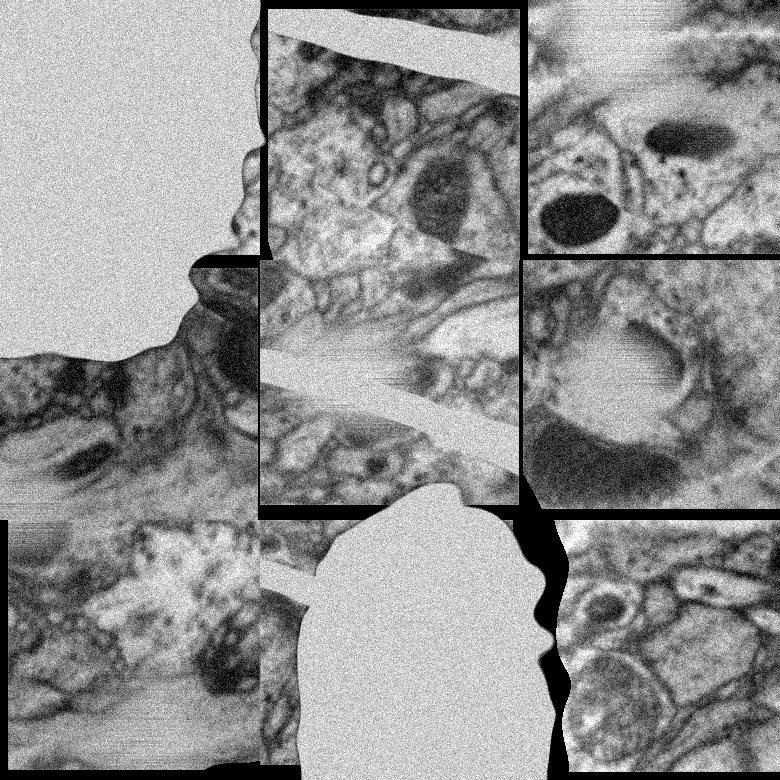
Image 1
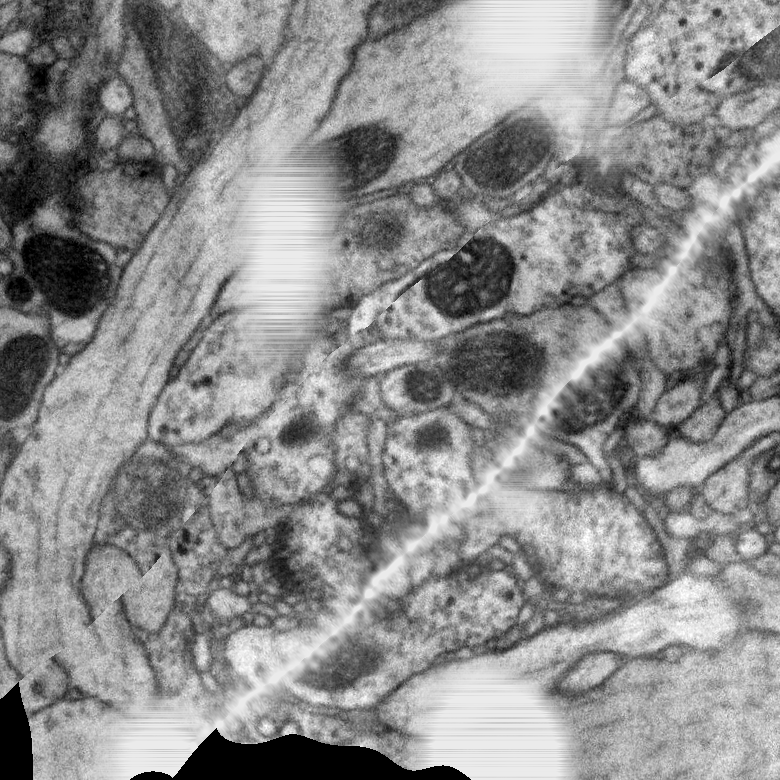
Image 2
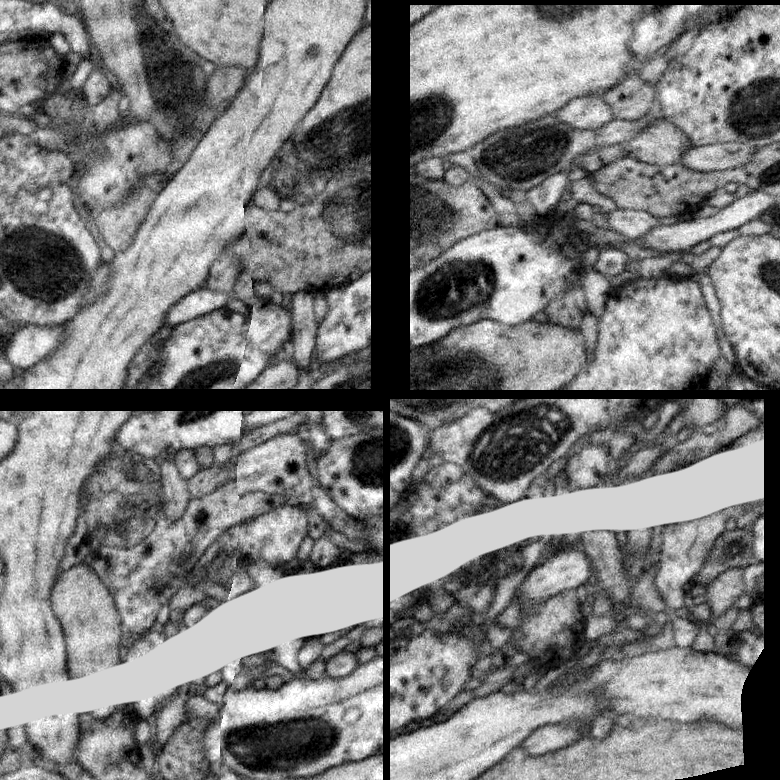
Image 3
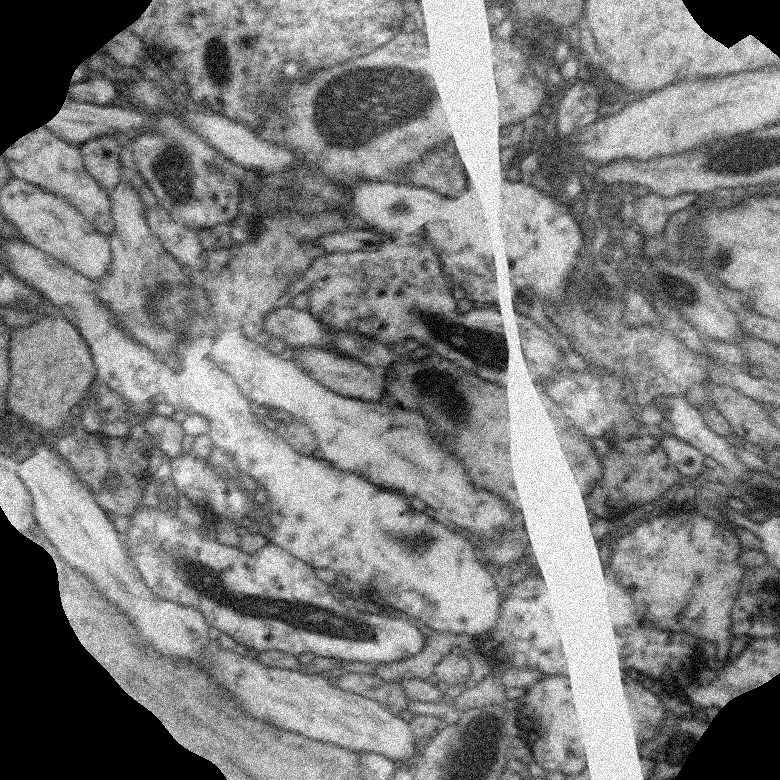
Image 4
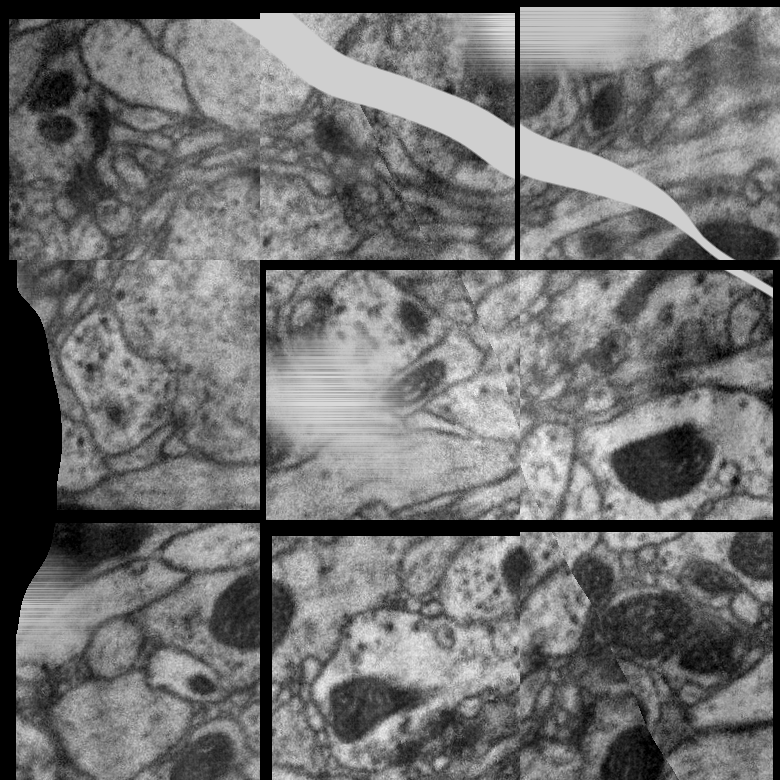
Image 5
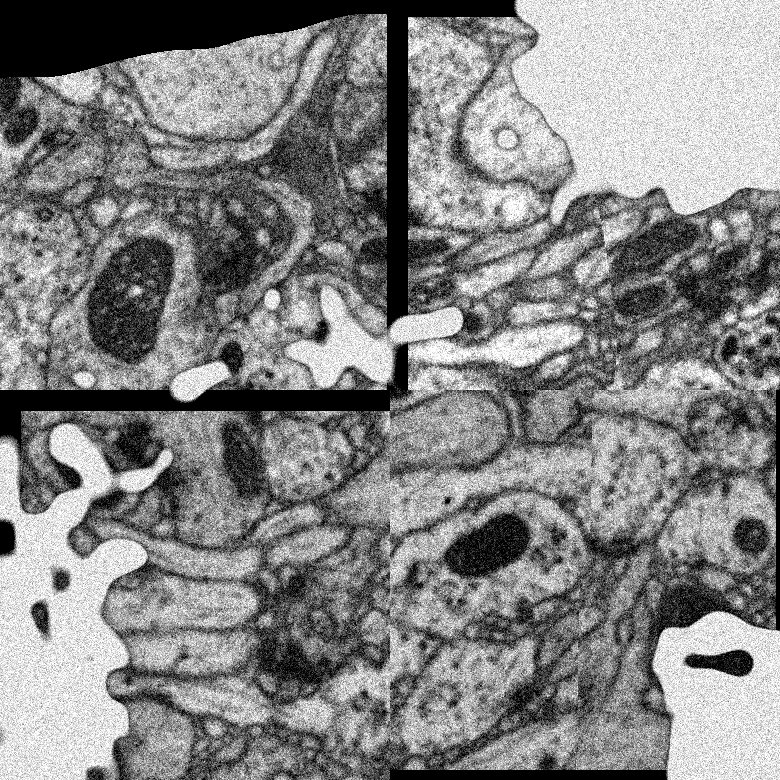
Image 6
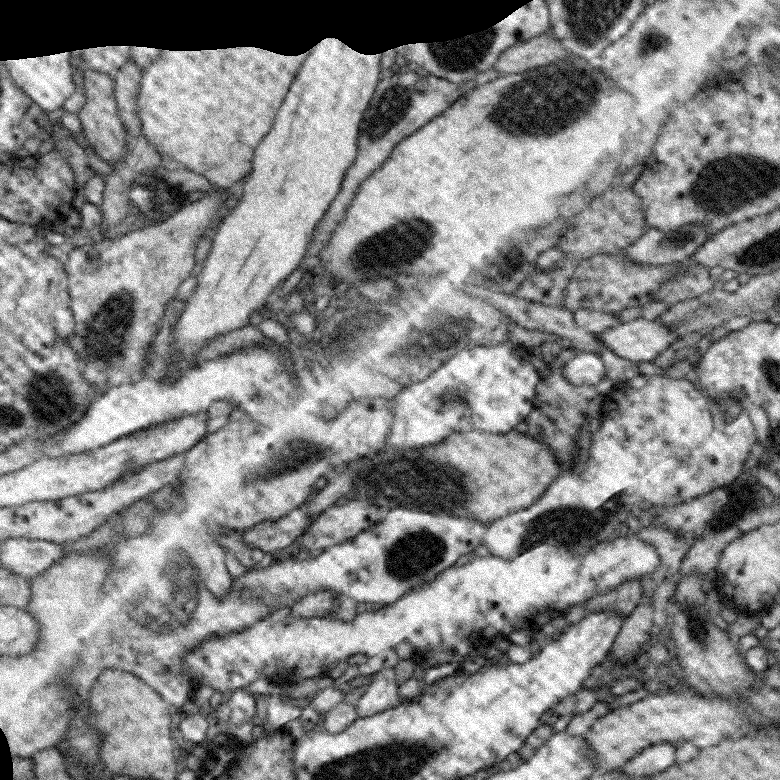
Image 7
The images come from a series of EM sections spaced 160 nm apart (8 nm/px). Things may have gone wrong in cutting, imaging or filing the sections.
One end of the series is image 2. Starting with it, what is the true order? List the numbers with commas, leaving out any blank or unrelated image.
2, 3, 7, 4, 6, 1, 5

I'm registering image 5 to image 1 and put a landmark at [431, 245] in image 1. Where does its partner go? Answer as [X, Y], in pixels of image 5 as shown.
[153, 275]

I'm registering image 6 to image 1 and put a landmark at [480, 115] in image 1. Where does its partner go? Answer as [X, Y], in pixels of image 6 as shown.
[178, 210]

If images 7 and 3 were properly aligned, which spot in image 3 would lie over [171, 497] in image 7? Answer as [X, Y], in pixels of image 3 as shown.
[150, 371]

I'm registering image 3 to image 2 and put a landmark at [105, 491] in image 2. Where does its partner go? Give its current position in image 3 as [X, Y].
[77, 498]

